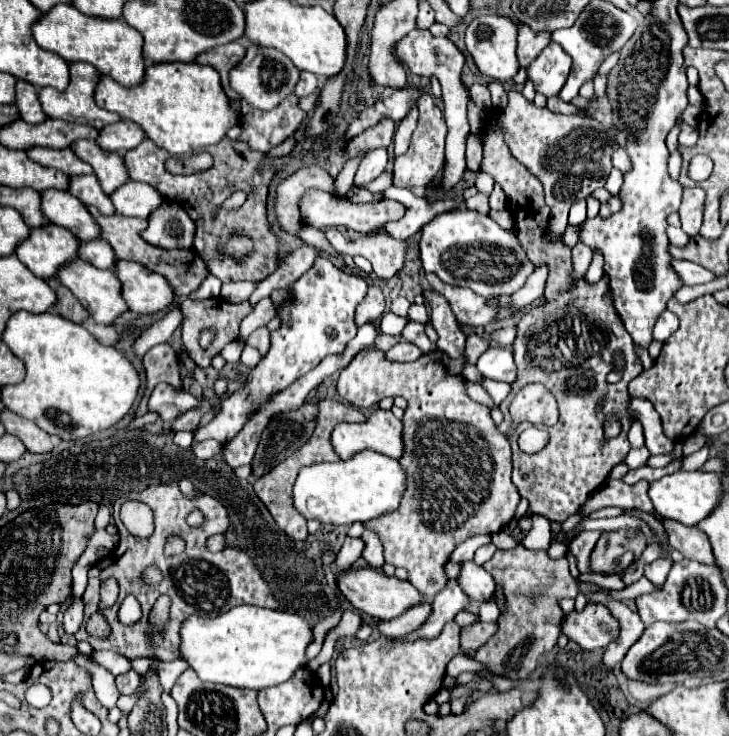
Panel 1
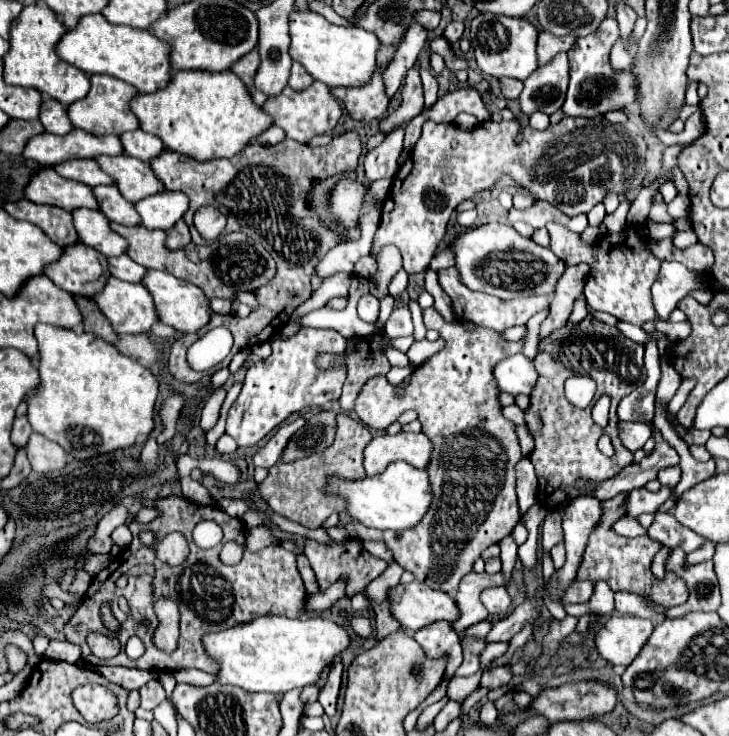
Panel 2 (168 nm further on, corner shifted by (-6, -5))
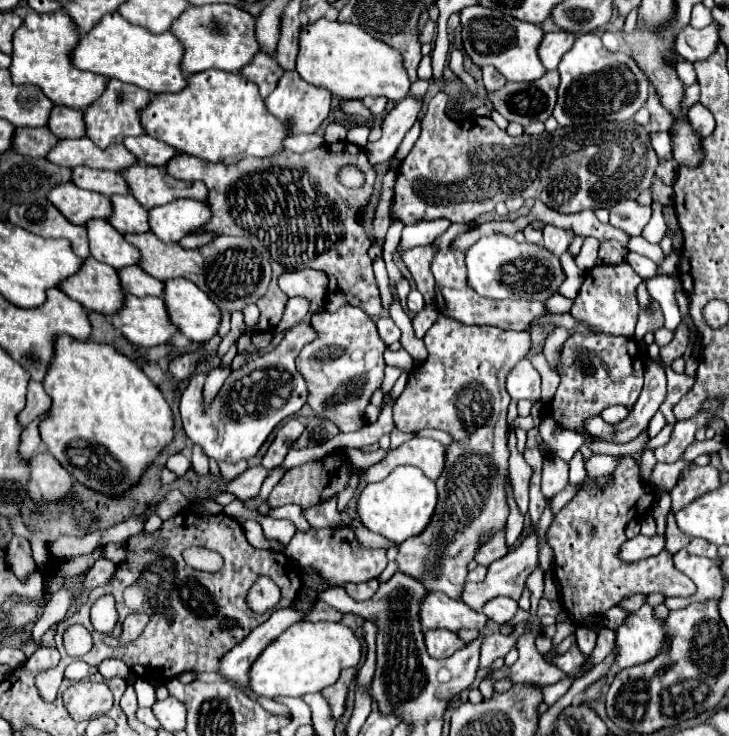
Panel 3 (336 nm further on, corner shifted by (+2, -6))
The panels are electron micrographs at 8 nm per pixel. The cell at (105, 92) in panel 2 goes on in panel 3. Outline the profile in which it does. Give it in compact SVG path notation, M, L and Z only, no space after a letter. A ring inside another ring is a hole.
M108 79L106 89L98 101L94 101L90 107L84 109L84 125L86 125L86 137L92 139L98 147L108 147L112 143L122 143L128 135L142 135L142 125L138 111L148 105L150 93L136 87L122 83L118 79Z

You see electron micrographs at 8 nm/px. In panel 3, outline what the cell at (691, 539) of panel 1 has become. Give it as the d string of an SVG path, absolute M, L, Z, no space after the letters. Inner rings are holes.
M638 535L634 539L630 539L628 543L624 543L624 547L620 549L620 557L624 561L638 561L638 559L646 559L652 555L658 555L664 549L666 543L666 535L654 535L654 537L644 537Z

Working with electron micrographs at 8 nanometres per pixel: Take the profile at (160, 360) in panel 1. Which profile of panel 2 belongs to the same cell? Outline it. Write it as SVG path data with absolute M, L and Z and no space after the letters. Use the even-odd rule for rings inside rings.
M174 394L174 396L170 396L166 402L164 402L164 406L162 406L162 410L160 410L160 416L162 416L162 420L164 420L164 432L162 432L162 436L160 436L160 442L172 442L172 438L176 436L176 420L180 418L180 408L184 406L184 396L182 394Z

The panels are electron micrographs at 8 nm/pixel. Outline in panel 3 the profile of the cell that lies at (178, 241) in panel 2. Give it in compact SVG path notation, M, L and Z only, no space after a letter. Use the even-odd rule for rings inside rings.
M204 233L204 235L186 235L184 239L180 239L180 247L190 247L190 249L194 249L194 247L202 247L202 245L206 245L206 243L210 243L212 241L212 235L210 233Z

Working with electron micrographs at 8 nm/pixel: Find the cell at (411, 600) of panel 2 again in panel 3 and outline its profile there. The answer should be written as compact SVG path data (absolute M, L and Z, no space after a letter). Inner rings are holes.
M426 593L420 601L420 623L422 631L428 629L484 629L488 617L472 611L460 599L452 599L444 593Z

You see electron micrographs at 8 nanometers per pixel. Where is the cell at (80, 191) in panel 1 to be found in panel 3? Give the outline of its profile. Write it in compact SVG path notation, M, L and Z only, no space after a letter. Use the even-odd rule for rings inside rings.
M112 195L112 215L108 223L120 233L148 231L148 211L132 195Z

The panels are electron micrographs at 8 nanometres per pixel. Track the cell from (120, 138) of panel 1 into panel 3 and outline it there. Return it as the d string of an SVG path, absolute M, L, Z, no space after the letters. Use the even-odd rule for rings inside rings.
M138 135L138 137L128 137L124 139L124 147L140 161L146 165L156 165L156 167L164 167L174 155L176 151L166 145L164 141L152 139L148 135Z

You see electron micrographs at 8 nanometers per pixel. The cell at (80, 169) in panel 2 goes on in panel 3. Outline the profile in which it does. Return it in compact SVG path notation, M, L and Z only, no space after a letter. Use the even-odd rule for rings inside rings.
M74 167L72 183L80 189L96 191L106 197L116 195L116 193L120 193L120 195L128 193L126 181L116 171L96 171L96 169L88 169L88 167Z

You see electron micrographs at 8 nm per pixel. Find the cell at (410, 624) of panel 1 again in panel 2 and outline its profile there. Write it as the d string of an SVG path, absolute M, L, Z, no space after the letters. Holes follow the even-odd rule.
M434 622L414 634L414 640L422 646L428 658L446 656L446 676L452 676L462 664L462 646L456 630L450 622Z

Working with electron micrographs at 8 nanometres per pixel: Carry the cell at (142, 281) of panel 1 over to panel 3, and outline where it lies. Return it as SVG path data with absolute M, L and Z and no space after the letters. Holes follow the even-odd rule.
M188 279L164 281L162 299L166 303L168 317L190 341L202 343L218 331L220 309Z

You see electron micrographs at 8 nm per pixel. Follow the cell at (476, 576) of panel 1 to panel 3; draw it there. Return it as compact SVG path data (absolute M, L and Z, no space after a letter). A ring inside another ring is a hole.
M496 597L492 601L488 601L482 609L482 613L492 619L494 623L506 623L510 621L514 615L516 615L516 609L518 609L518 603L514 599L508 599L508 597Z

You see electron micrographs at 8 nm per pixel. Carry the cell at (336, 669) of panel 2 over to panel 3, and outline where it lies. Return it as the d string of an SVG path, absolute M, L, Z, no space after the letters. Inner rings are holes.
M344 669L340 673L340 679L332 687L324 687L324 691L322 691L322 697L326 699L334 719L342 717L344 701L346 701L346 695L348 695L348 683L352 681L352 677L354 677L354 669Z

